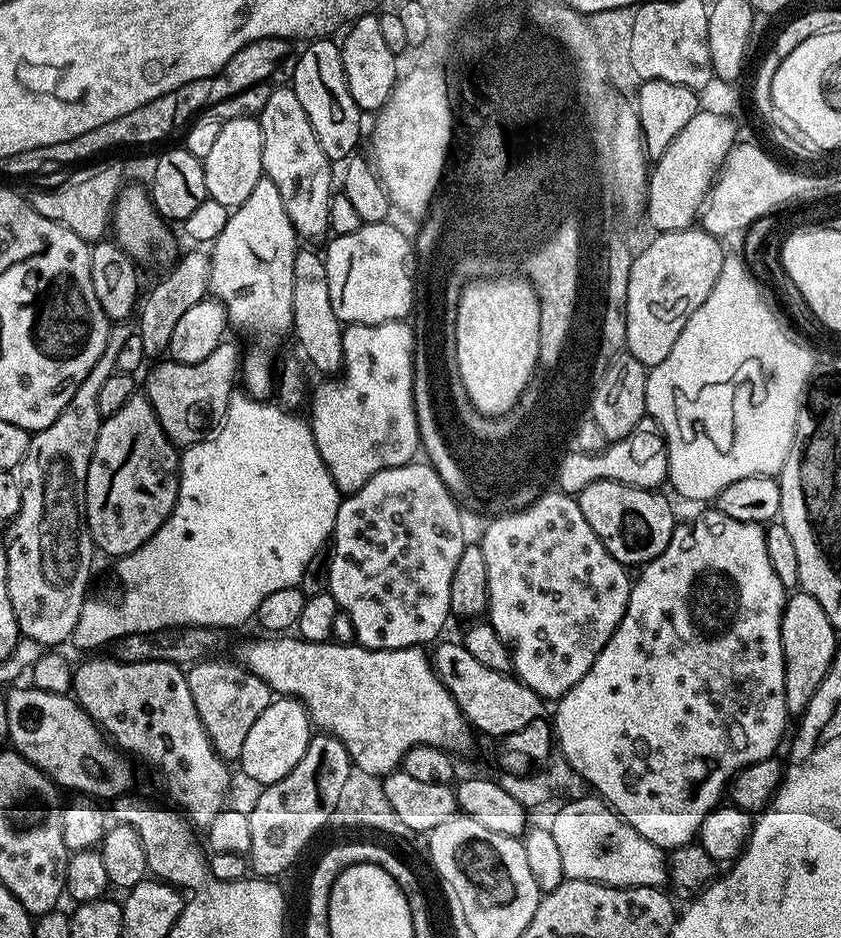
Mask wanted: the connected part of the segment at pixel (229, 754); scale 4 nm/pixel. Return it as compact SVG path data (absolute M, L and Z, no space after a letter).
M205 658L191 665L186 675L194 706L198 710L198 718L202 718L202 726L214 750L223 760L236 762L242 754L246 733L250 731L250 726L254 726L258 714L262 714L262 710L272 704L274 693L269 684L258 678L258 674L246 670L231 659L220 659Z

